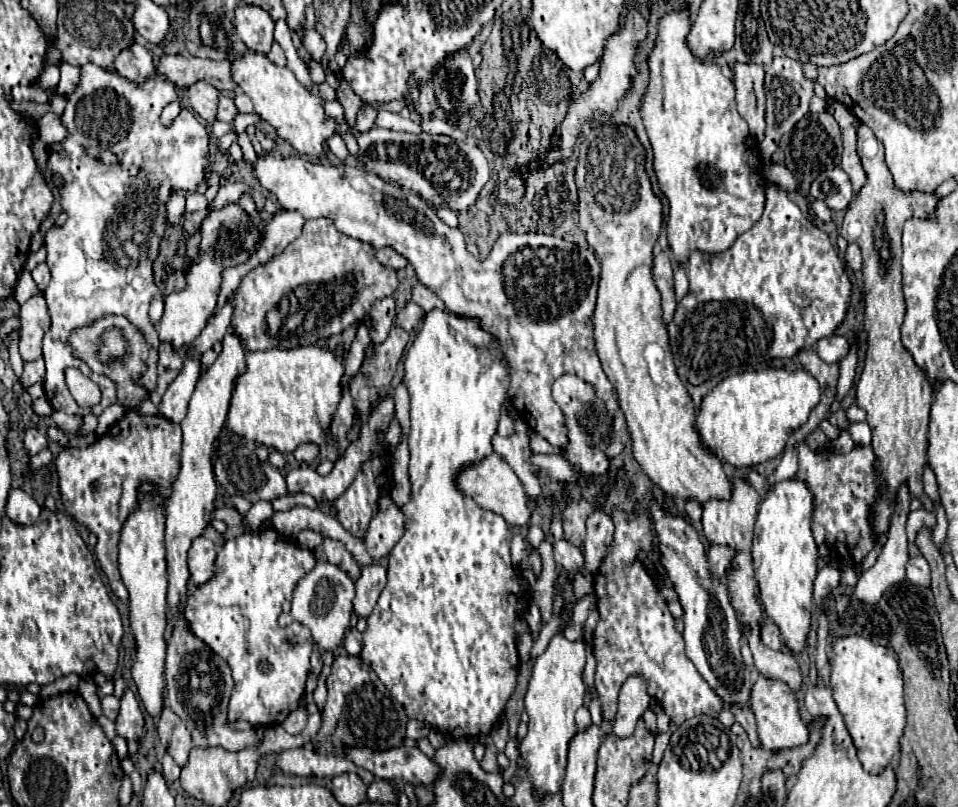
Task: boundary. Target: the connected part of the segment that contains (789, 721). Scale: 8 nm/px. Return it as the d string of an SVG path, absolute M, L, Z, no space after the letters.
M760 675L756 683L752 685L750 693L750 707L756 715L756 725L758 725L758 737L764 749L792 749L798 745L804 745L808 741L808 727L802 723L800 713L798 713L798 699L796 693L784 685L784 681L778 679L768 679Z

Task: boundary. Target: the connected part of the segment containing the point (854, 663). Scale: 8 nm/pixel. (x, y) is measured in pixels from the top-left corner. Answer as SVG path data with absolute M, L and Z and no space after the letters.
M860 635L838 637L832 645L830 689L844 717L848 733L858 749L858 759L868 773L882 773L898 751L898 741L906 725L902 673L892 649L884 649Z

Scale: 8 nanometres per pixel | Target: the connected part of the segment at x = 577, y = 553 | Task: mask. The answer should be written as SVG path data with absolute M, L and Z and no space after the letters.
M558 541L554 545L554 559L556 559L556 565L564 567L566 571L576 571L576 573L584 573L584 577L594 577L596 573L588 573L584 569L584 555L582 555L582 549L572 545L570 541Z

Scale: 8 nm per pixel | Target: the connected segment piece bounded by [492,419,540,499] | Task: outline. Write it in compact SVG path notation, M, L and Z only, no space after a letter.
M520 419L520 423L516 423L516 433L510 437L492 437L492 447L494 451L504 457L504 461L508 461L508 465L512 467L512 471L520 477L526 493L530 497L540 499L540 483L536 479L536 475L530 469L530 445L528 445L528 425Z

